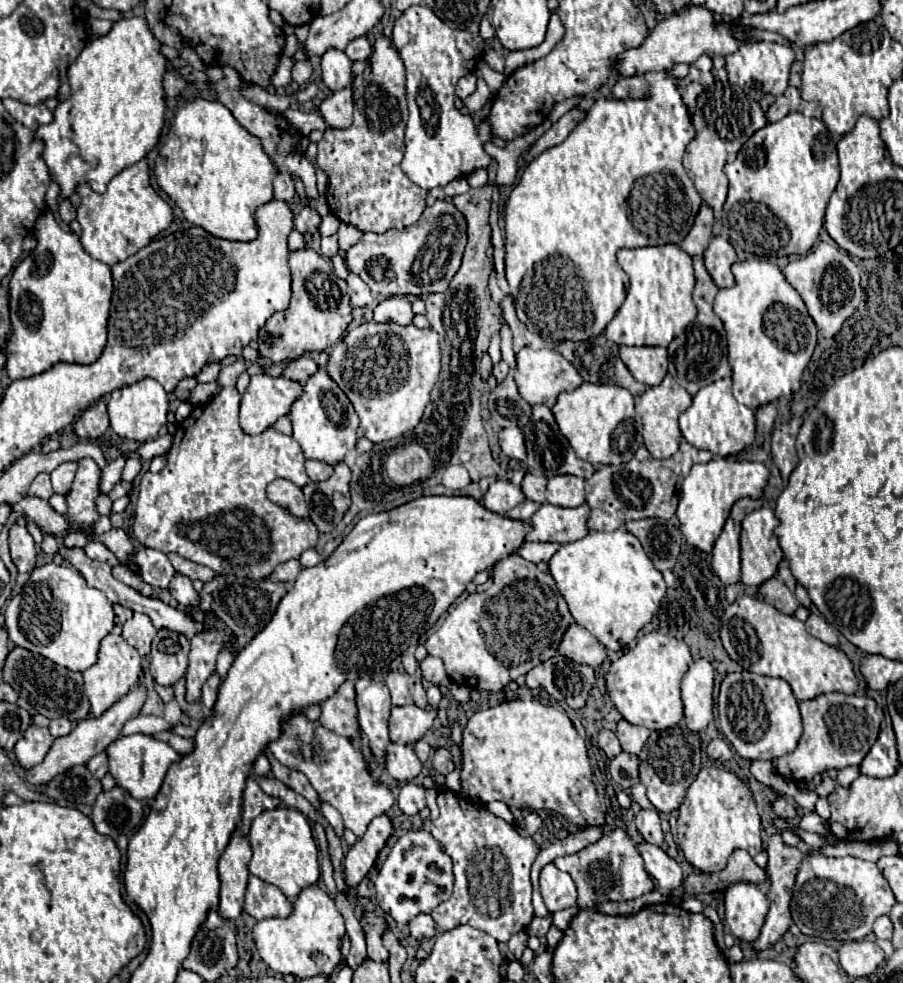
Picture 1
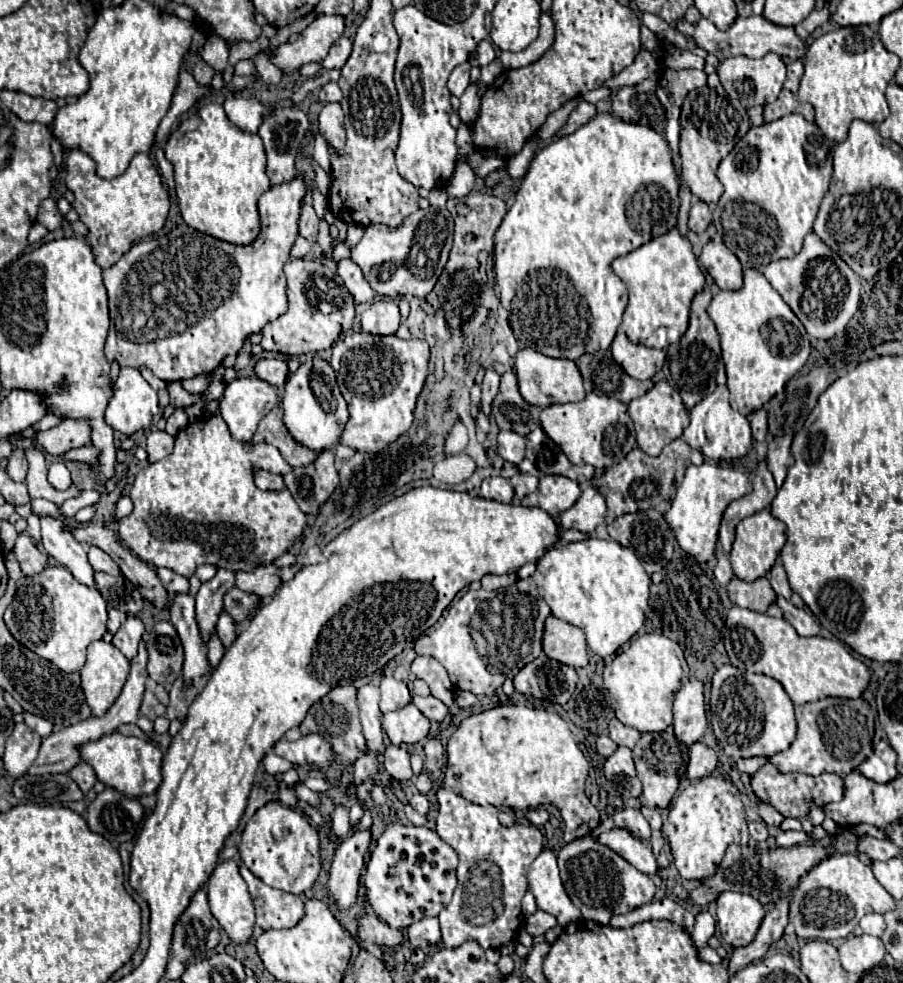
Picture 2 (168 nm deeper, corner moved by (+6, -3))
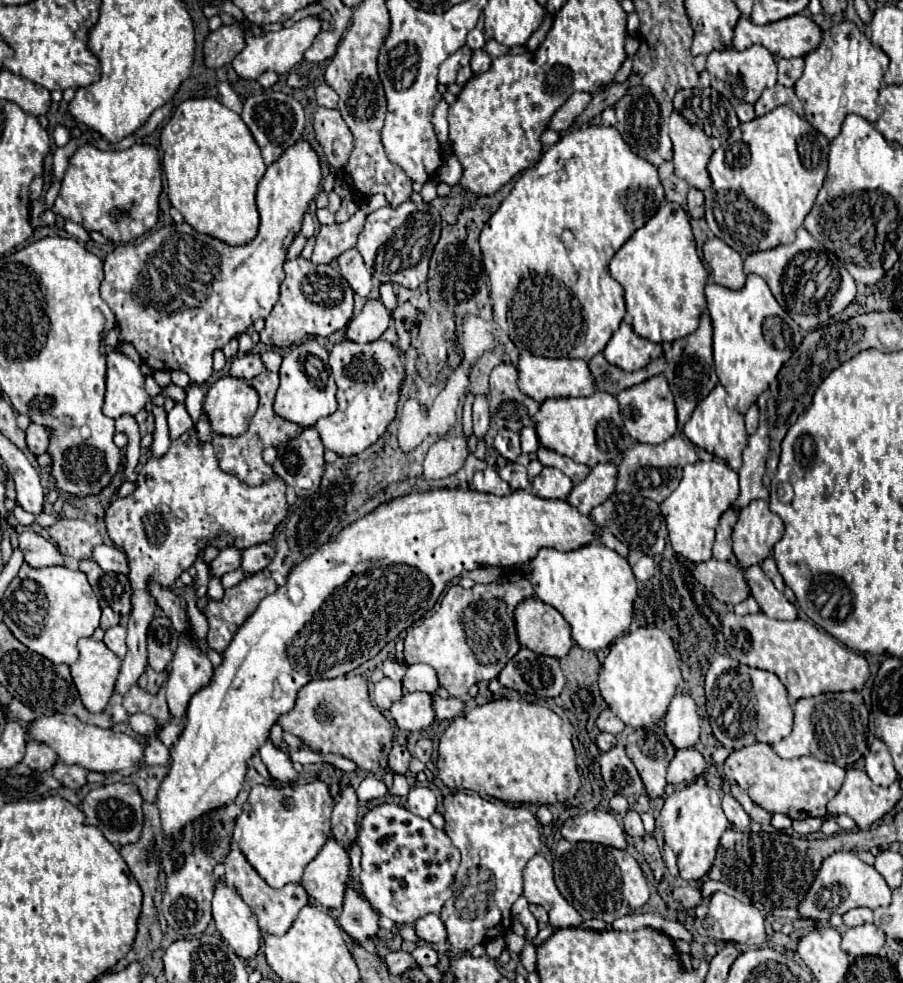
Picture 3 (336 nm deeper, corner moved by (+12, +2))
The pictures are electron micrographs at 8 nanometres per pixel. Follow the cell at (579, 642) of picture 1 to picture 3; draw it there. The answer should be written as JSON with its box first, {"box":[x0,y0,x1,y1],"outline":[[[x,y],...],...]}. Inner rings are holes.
{"box":[514,598,572,658],"outline":[[[526,598],[514,610],[518,642],[542,656],[562,658],[572,648],[570,626],[562,614],[540,598]]]}

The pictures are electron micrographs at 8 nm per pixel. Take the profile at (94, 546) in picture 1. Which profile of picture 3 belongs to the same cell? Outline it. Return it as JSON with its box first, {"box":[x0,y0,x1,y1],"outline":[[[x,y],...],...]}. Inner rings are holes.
{"box":[94,544,128,574],"outline":[[[100,544],[94,548],[94,560],[104,572],[116,572],[116,574],[128,574],[128,560],[126,554],[114,546]]]}

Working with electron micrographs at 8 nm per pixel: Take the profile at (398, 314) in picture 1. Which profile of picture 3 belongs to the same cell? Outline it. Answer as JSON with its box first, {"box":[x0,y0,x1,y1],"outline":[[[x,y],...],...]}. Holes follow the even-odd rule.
{"box":[344,300,390,342],"outline":[[[368,300],[358,316],[354,316],[344,332],[346,340],[352,342],[376,342],[388,328],[390,314],[380,300]]]}

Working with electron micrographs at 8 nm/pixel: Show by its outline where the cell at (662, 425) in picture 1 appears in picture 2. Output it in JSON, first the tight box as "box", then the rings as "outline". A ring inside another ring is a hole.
{"box":[628,381,688,457],"outline":[[[658,381],[646,395],[634,399],[628,405],[628,413],[634,421],[634,429],[636,429],[636,439],[638,439],[638,447],[656,457],[664,445],[668,445],[670,441],[678,439],[682,435],[682,429],[688,423],[688,409],[682,403],[682,397],[678,395],[678,391],[674,391],[666,381]]]}

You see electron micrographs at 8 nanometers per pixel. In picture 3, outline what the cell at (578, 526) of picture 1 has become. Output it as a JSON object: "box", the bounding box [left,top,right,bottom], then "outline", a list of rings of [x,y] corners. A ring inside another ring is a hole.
{"box":[568,464,618,514],"outline":[[[598,464],[592,468],[588,478],[576,484],[568,496],[568,502],[576,506],[582,514],[590,514],[592,506],[606,502],[608,496],[614,492],[618,480],[618,466],[616,464]]]}

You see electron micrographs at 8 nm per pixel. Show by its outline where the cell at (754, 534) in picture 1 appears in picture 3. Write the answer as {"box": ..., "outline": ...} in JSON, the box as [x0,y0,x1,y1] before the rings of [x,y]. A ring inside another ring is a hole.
{"box":[732,500,784,566],"outline":[[[752,500],[740,514],[738,514],[738,522],[734,526],[734,534],[732,534],[732,550],[734,550],[734,558],[742,564],[742,566],[754,566],[754,564],[762,564],[764,558],[770,556],[772,546],[782,538],[784,534],[784,522],[770,512],[768,502],[766,500]]]}

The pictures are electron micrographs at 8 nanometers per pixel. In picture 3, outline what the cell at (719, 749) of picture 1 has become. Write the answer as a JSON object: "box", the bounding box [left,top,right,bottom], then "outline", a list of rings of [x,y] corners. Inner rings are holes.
{"box":[666,748,706,784],"outline":[[[696,748],[688,750],[678,750],[676,756],[670,760],[666,780],[668,784],[682,784],[698,778],[706,768],[704,756]]]}

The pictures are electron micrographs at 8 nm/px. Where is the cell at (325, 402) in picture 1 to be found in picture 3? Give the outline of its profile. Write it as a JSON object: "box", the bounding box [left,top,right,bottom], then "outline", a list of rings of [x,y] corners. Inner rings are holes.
{"box":[274,338,336,428],"outline":[[[314,338],[292,346],[280,366],[280,386],[274,400],[274,412],[304,428],[314,426],[318,418],[328,416],[334,410],[336,410],[336,384],[328,366],[326,348]]]}

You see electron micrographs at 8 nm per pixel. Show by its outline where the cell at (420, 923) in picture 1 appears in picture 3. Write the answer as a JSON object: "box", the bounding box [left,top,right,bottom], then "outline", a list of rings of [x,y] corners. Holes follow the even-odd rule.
{"box":[416,914,446,944],"outline":[[[428,914],[428,916],[420,918],[416,922],[416,932],[418,932],[420,940],[424,940],[428,944],[446,942],[446,926],[440,920],[440,916],[436,916],[436,914]]]}

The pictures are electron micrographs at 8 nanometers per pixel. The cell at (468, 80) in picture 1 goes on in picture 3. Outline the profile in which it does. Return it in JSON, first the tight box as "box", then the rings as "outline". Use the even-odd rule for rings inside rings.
{"box":[438,46,472,84],"outline":[[[462,46],[458,52],[450,54],[450,56],[440,64],[438,82],[440,82],[440,84],[452,84],[452,82],[456,82],[456,72],[458,72],[462,66],[468,66],[468,64],[470,64],[470,56],[472,56],[472,50],[468,50],[468,46]]]}

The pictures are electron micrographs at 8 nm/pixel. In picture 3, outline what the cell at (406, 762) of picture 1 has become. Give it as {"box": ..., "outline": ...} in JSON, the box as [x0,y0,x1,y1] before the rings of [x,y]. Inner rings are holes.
{"box":[388,744,410,774],"outline":[[[396,744],[390,754],[388,754],[388,766],[398,772],[398,774],[406,774],[408,772],[408,766],[410,766],[410,752],[406,750],[406,746],[400,746]]]}

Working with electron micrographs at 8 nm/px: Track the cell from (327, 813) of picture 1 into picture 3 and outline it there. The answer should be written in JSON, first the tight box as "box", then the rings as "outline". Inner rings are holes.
{"box":[258,738,298,784],"outline":[[[270,738],[260,746],[258,752],[260,752],[262,762],[266,764],[272,778],[276,778],[284,784],[290,784],[290,782],[298,780],[298,772],[294,770],[290,756],[280,746],[276,746]]]}

